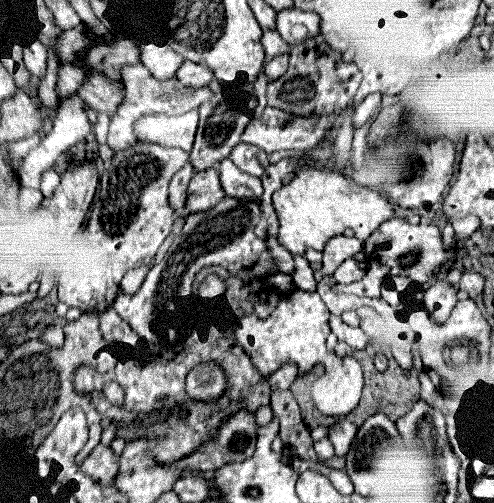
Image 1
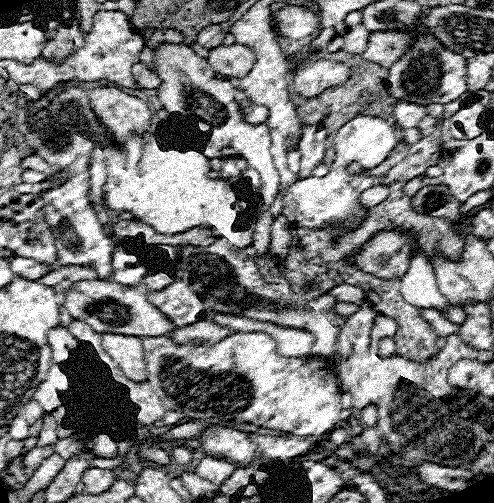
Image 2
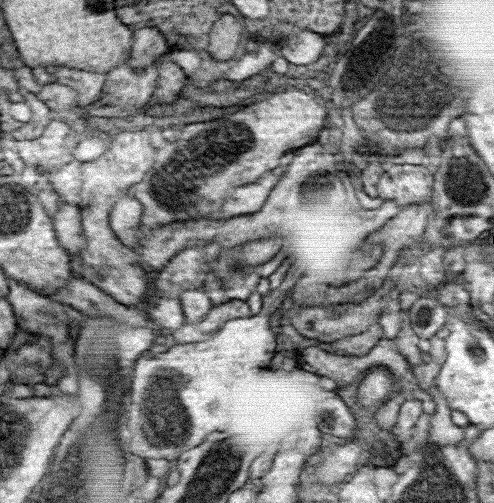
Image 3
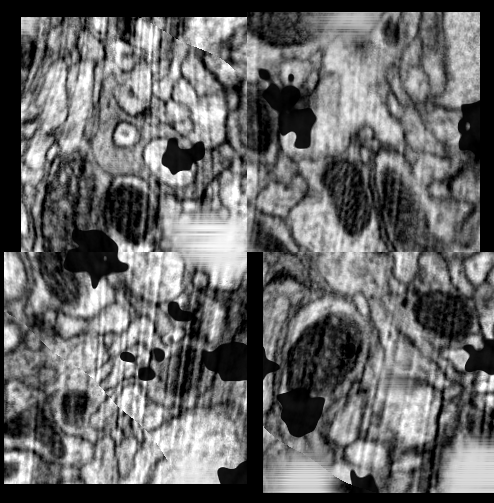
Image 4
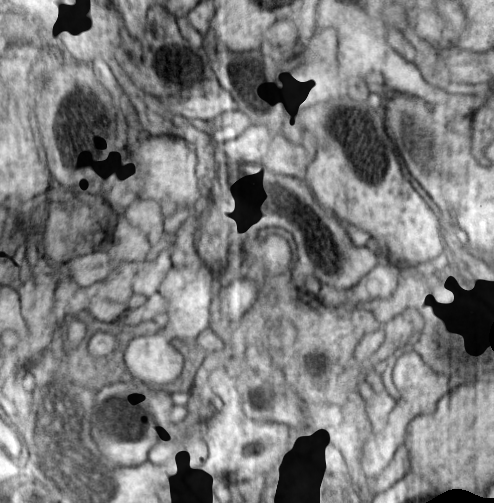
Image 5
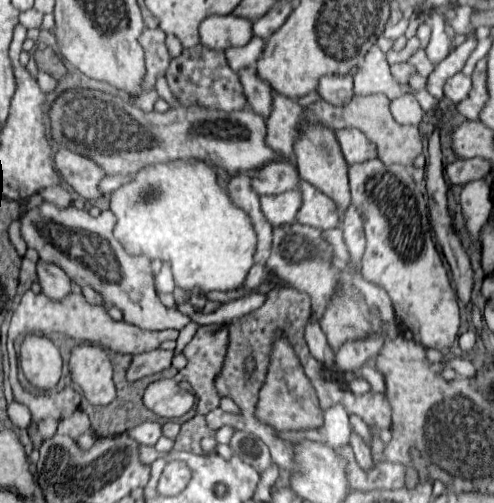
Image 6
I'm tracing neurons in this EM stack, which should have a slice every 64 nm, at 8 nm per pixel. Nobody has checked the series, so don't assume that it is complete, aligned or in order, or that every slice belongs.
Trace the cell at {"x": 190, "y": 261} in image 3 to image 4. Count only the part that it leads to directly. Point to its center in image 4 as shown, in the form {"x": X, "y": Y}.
{"x": 335, "y": 222}

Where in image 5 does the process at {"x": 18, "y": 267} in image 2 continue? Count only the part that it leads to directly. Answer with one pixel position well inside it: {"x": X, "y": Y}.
{"x": 195, "y": 40}

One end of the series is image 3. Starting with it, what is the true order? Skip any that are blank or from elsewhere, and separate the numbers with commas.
3, 6, 2, 1, 5, 4

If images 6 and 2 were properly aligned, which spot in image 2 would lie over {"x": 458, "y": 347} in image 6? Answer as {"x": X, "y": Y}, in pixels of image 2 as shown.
{"x": 340, "y": 425}

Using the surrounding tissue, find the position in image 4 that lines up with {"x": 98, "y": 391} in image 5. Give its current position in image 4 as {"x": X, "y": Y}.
{"x": 112, "y": 178}

